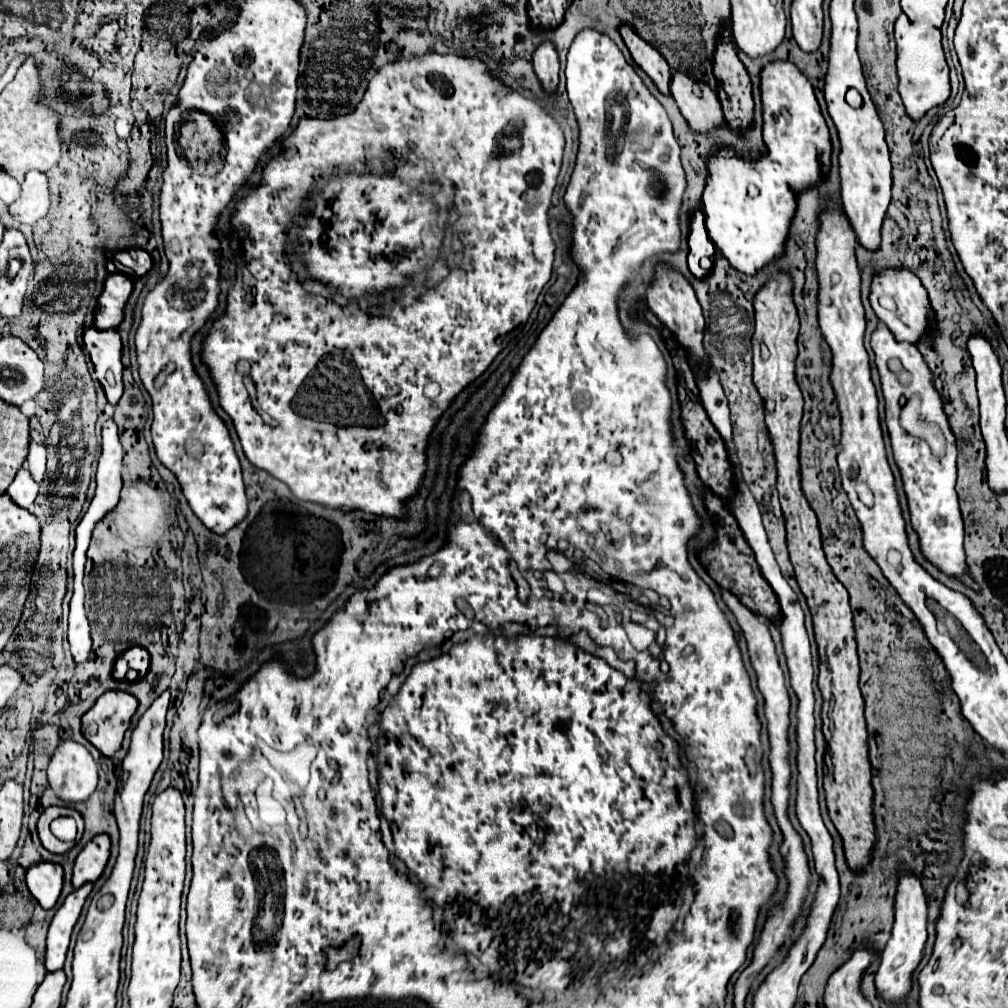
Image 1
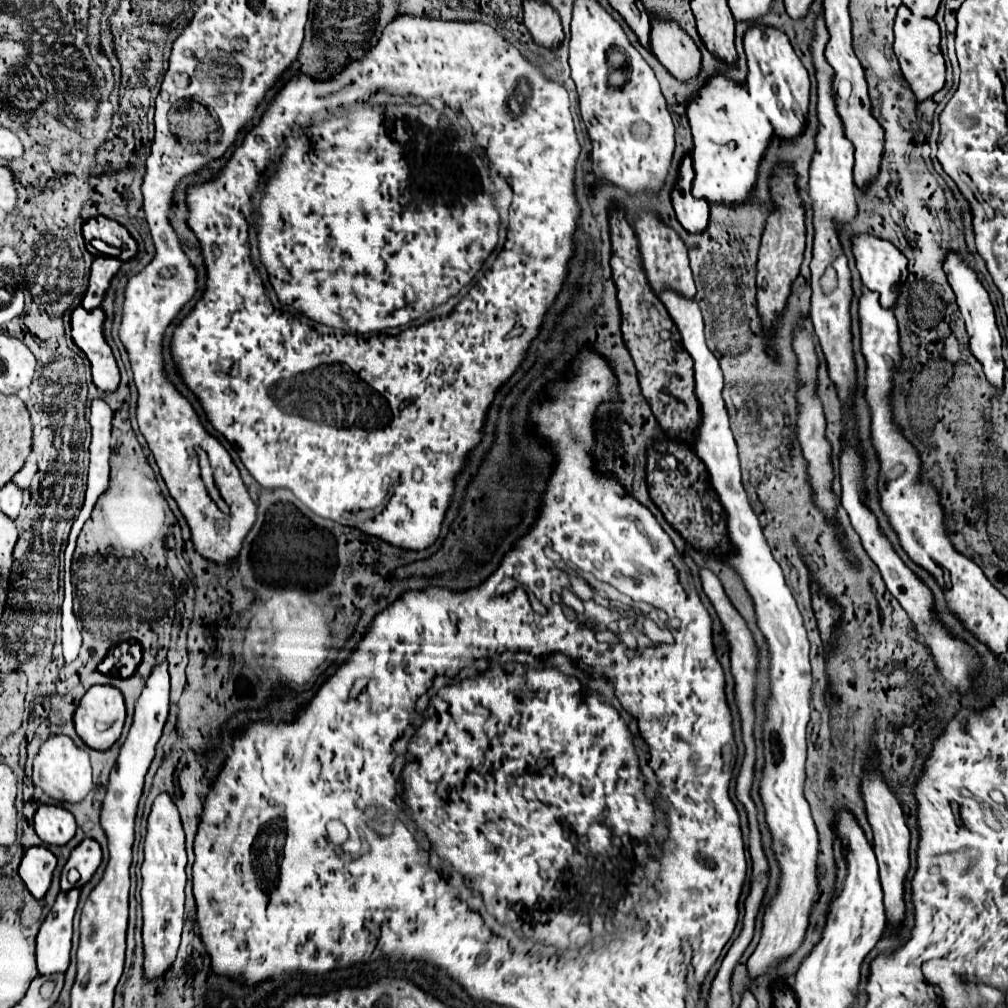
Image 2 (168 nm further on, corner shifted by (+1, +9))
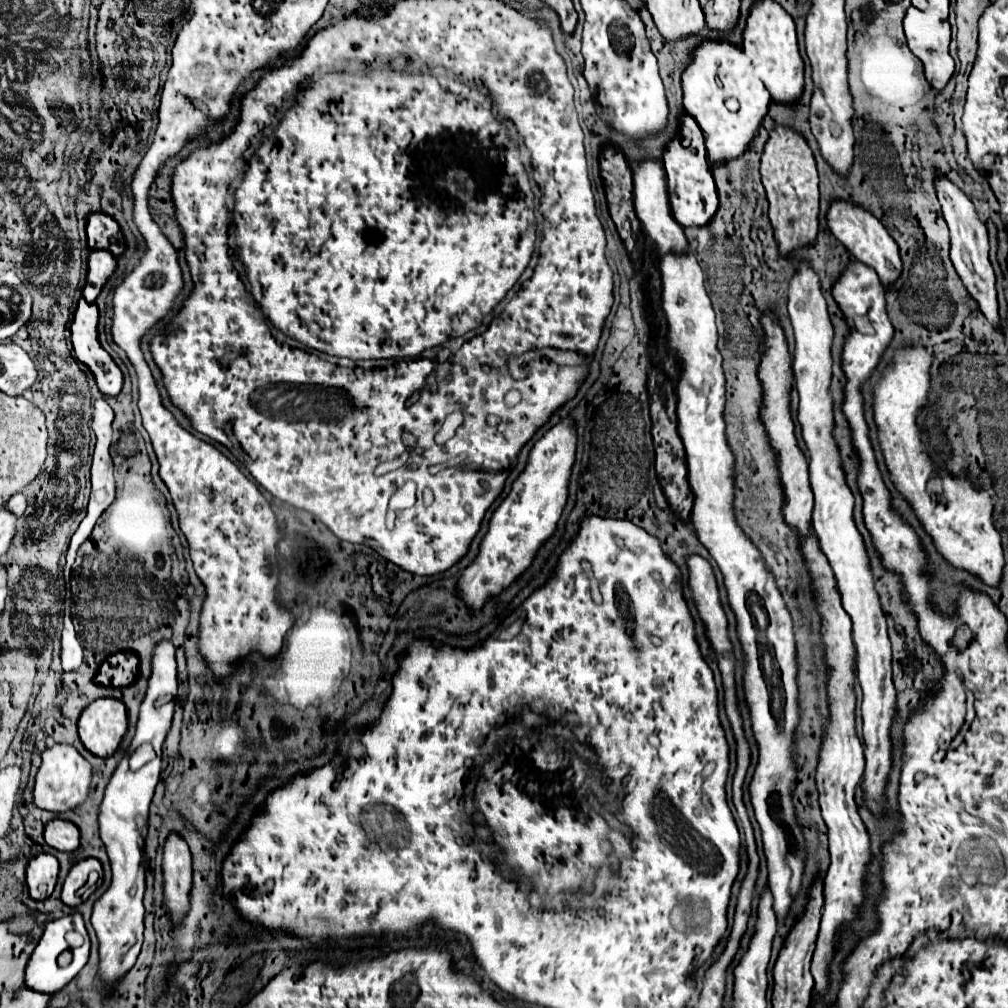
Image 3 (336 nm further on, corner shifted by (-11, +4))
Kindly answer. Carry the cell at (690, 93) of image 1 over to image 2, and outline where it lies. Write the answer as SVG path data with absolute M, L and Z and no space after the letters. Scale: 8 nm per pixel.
M651 17L651 49L659 63L681 83L689 83L701 71L701 53L677 23Z

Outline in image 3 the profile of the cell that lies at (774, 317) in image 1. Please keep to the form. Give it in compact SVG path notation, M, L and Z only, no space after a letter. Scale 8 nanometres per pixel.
M775 126L761 154L761 182L769 200L769 218L775 228L781 254L789 254L815 240L819 230L819 178L807 140L793 128Z

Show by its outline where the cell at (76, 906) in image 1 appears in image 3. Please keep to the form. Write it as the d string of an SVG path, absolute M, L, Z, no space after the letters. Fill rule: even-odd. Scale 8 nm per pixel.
M71 914L71 916L63 916L59 920L53 920L45 926L45 932L39 940L39 944L35 946L33 954L29 956L29 962L25 966L25 986L31 988L31 990L37 990L37 992L43 992L43 994L53 994L53 990L61 990L63 986L67 986L67 982L71 982L79 970L85 966L89 958L89 938L87 938L87 930L85 930L85 924L83 924L83 918L81 914ZM69 930L75 930L79 932L83 938L85 938L85 944L77 950L73 950L73 960L67 968L59 968L57 966L57 956L63 952L63 950L69 950L69 944L65 940L65 934Z

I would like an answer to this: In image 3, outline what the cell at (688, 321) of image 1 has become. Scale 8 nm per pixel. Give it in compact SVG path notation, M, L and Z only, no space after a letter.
M643 160L643 162L633 164L633 190L635 190L633 192L635 214L641 220L647 236L655 242L657 252L667 254L671 250L673 254L685 254L685 250L689 250L689 246L687 246L687 238L683 234L683 228L671 216L663 162L661 160Z

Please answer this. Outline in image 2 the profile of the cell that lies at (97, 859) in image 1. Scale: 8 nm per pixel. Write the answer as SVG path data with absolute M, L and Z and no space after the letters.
M83 839L69 855L69 861L62 869L60 876L60 889L61 891L69 891L73 885L67 881L67 871L71 867L77 867L81 873L81 879L75 883L77 887L85 885L89 881L89 877L97 871L101 863L101 847L95 839Z

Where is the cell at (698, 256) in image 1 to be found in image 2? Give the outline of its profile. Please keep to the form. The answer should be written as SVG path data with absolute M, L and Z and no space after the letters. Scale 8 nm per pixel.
M685 157L679 169L679 181L671 193L673 209L679 219L679 223L685 227L689 233L703 233L709 223L709 201L705 199L695 199L691 195L691 185L693 185L693 167L691 159Z

